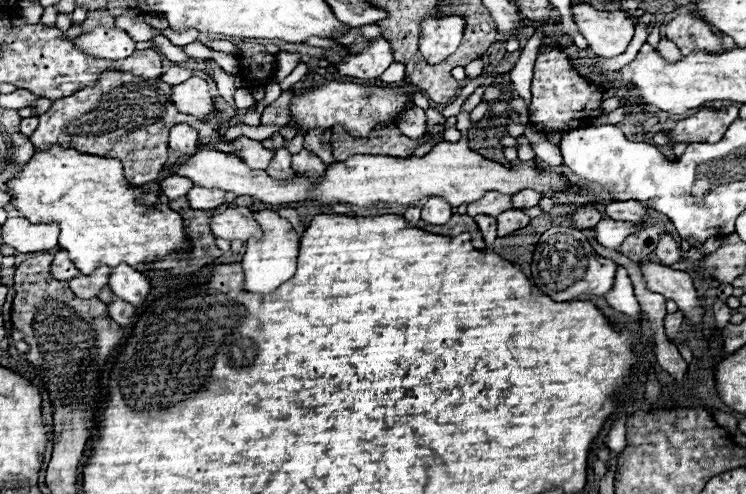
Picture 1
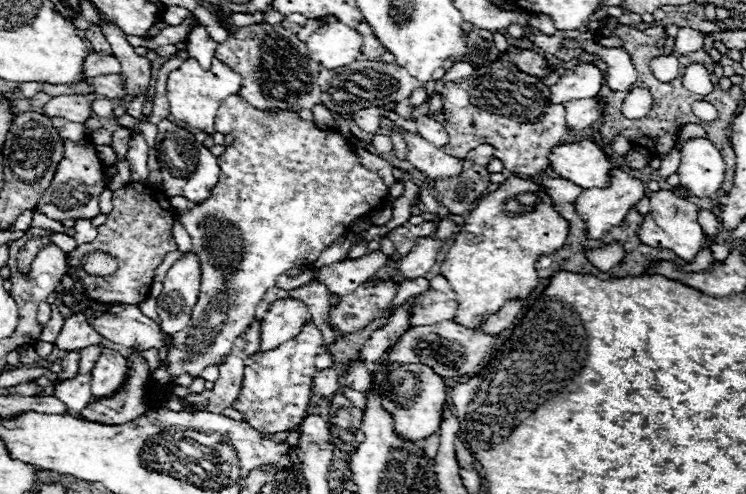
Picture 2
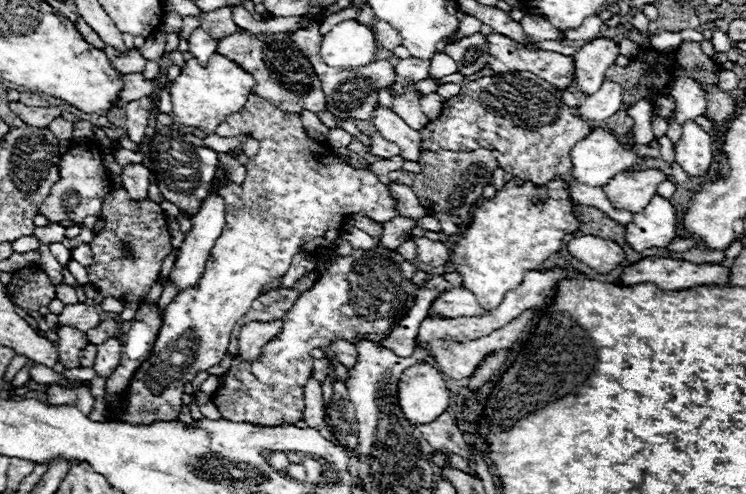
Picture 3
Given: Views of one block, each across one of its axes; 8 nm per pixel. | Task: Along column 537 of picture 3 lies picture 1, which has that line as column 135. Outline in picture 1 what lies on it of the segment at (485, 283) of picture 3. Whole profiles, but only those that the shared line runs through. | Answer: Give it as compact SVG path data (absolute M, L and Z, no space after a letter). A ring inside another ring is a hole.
M70 148L36 152L22 172L8 182L8 188L16 210L32 224L60 224L60 248L68 250L82 274L90 274L102 264L110 268L122 262L130 266L152 264L174 252L190 250L184 220L170 210L160 184L130 184L116 158L82 154Z

